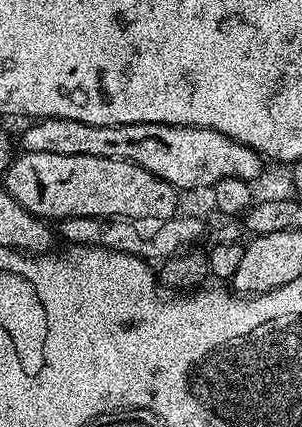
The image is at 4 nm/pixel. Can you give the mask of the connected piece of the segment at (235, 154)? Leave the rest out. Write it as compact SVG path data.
M42 119L28 124L21 137L24 152L58 153L63 156L107 157L127 161L147 169L167 181L178 192L213 187L224 179L252 181L264 171L267 163L258 151L223 133L202 127L172 127L154 123L135 125L87 125L70 119Z

